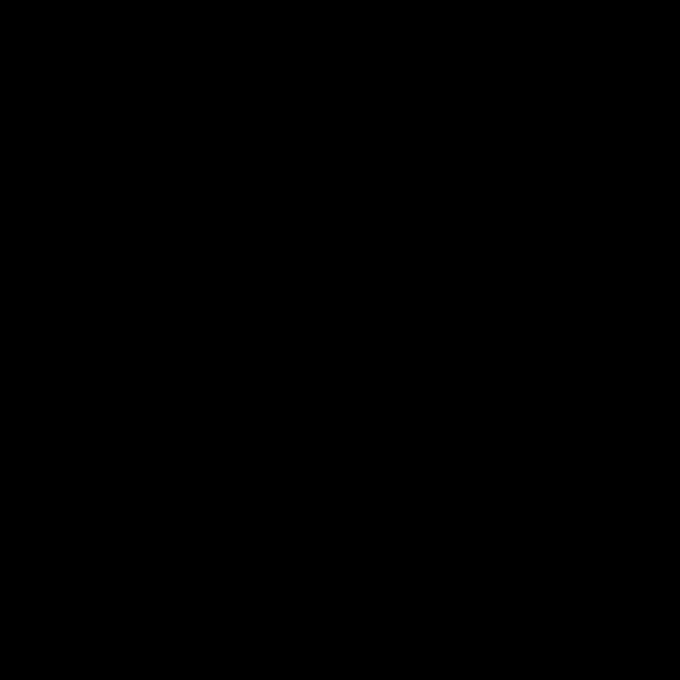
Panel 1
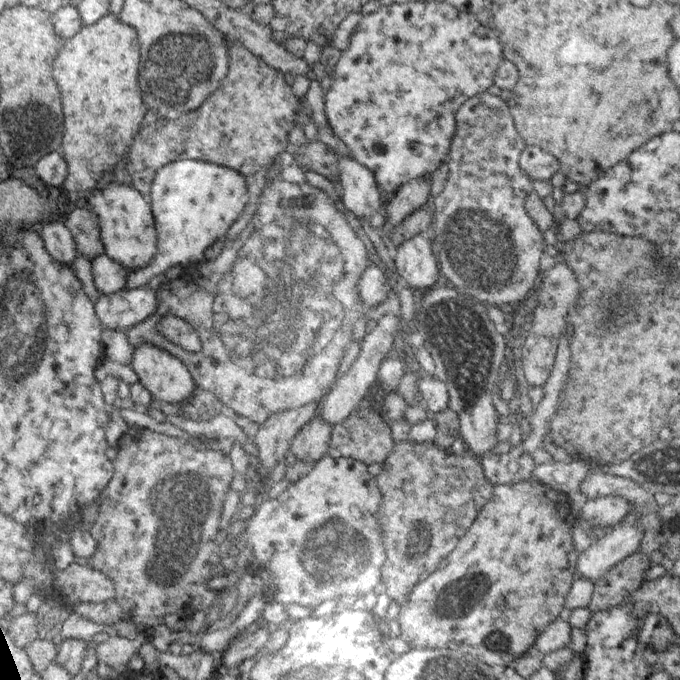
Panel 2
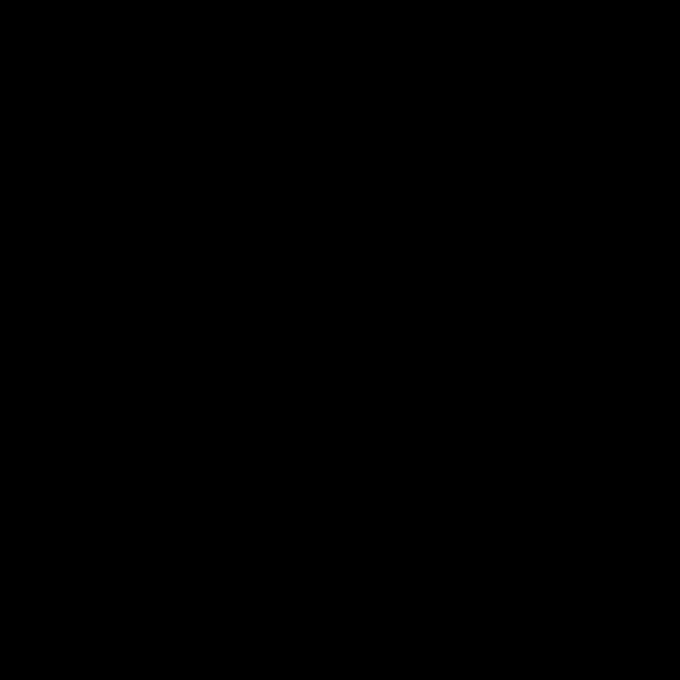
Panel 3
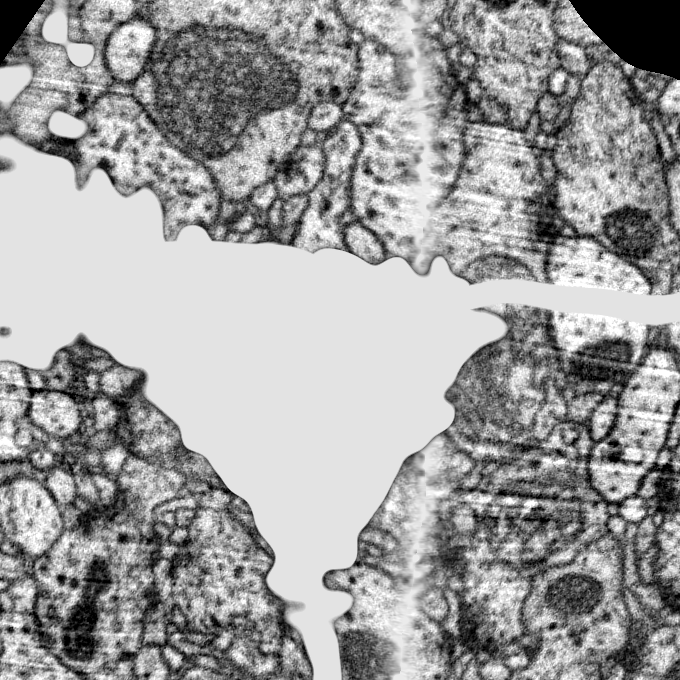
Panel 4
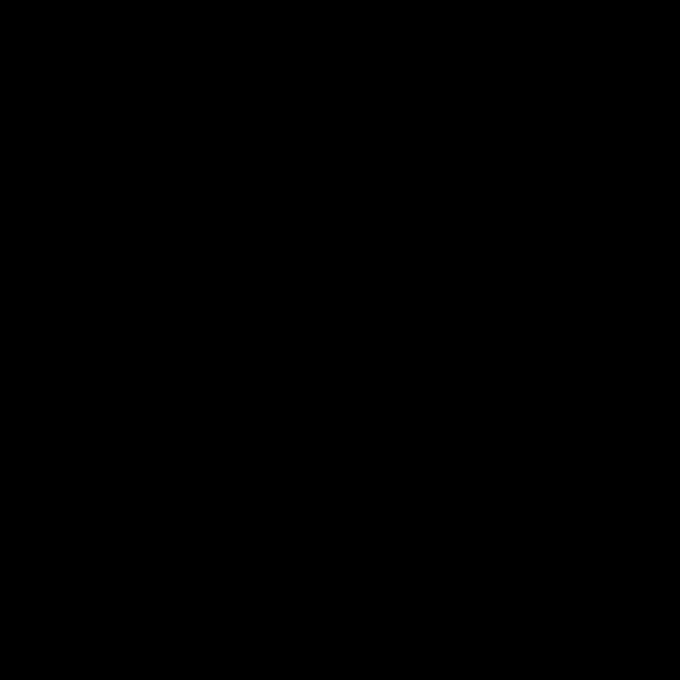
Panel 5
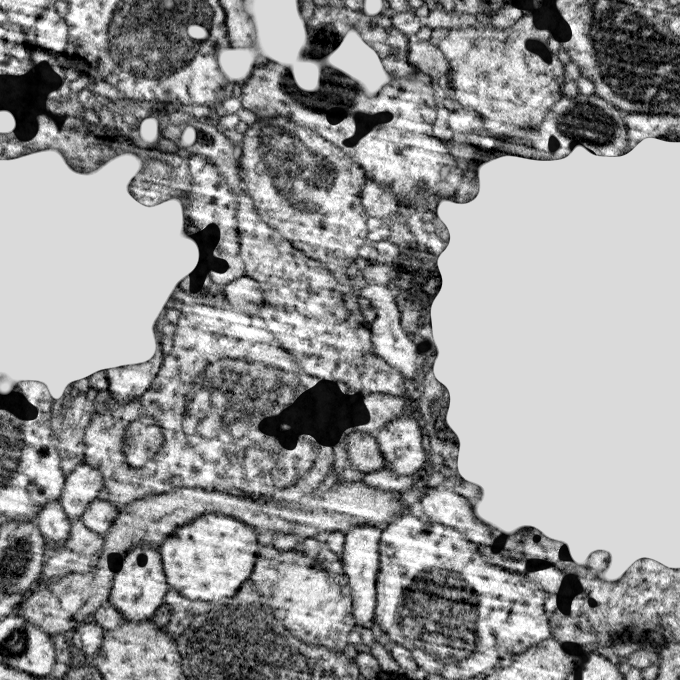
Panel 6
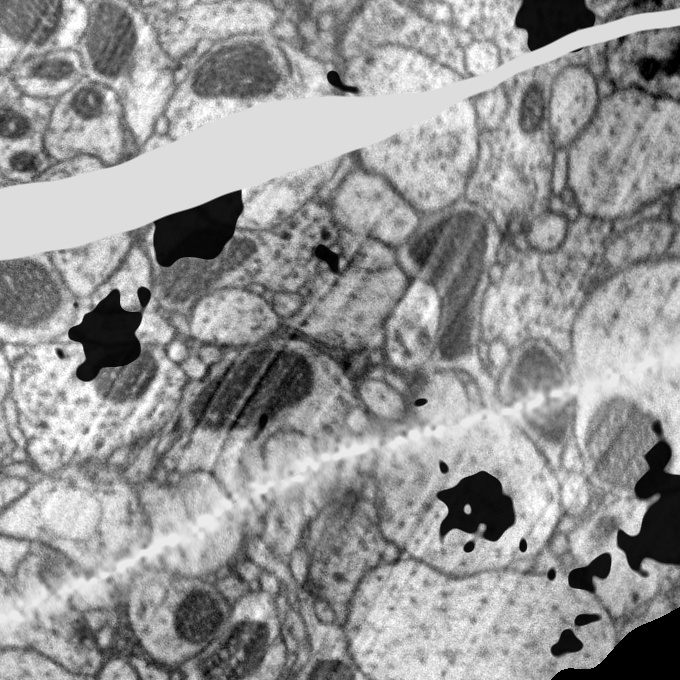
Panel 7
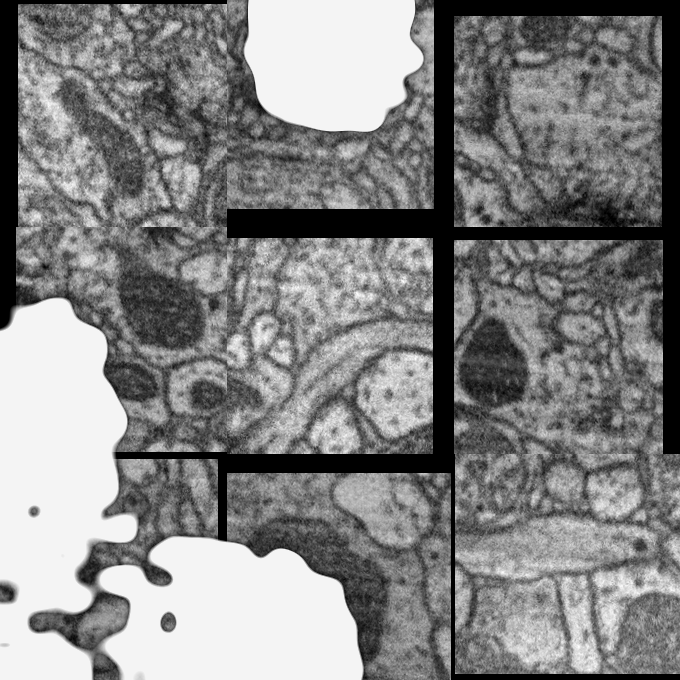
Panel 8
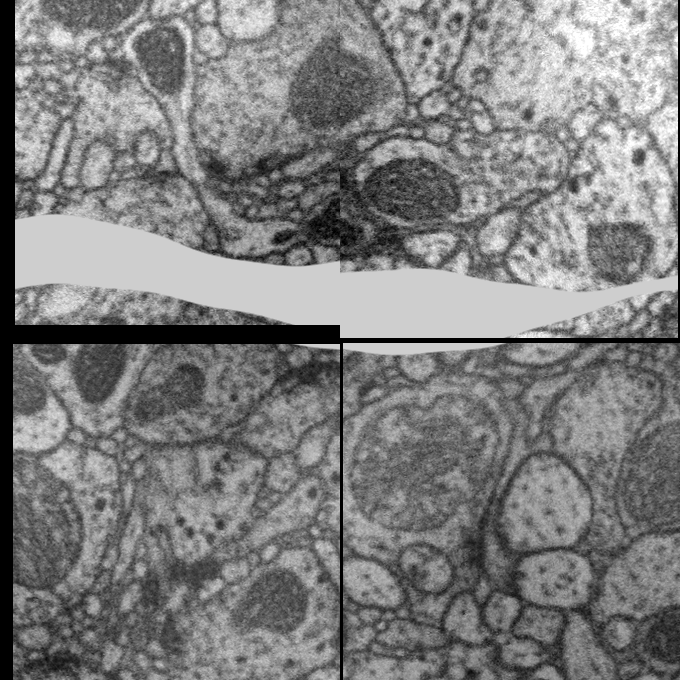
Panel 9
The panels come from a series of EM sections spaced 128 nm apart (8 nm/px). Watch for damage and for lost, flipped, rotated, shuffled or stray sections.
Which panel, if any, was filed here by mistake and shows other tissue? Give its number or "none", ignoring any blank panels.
7

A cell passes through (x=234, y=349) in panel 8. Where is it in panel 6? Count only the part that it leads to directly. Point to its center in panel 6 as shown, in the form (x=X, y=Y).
(x=51, y=522)

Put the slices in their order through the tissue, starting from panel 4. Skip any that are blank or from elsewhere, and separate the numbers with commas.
4, 2, 9, 6, 8

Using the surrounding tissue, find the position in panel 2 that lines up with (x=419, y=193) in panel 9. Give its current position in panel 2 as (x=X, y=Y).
(x=475, y=247)

